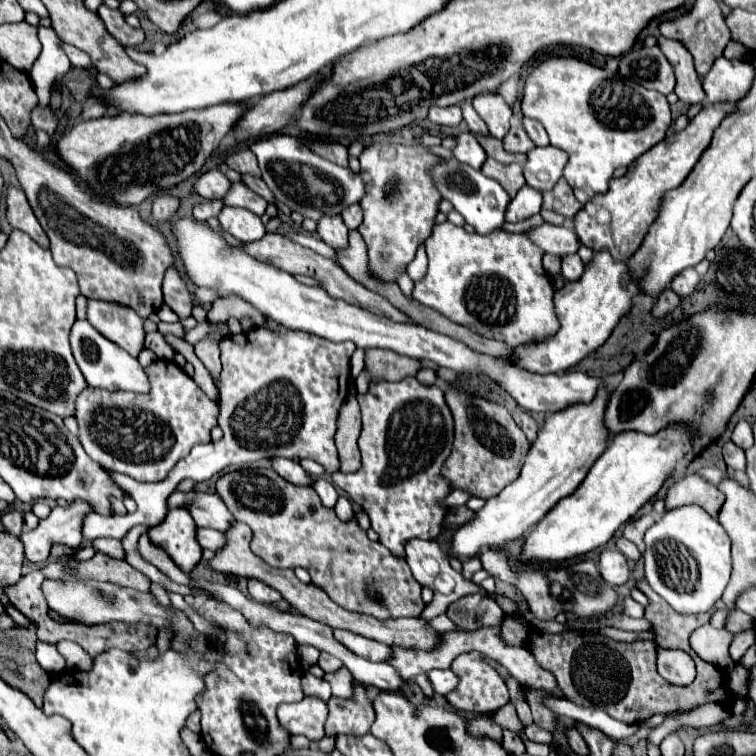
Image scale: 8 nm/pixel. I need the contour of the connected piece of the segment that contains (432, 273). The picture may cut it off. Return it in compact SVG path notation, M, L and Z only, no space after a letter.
M446 221L434 227L424 245L428 253L428 271L422 281L414 283L412 291L412 299L416 299L418 303L442 313L450 321L460 323L474 333L480 333L482 337L500 339L512 347L544 341L560 329L552 301L552 277L542 267L544 251L528 235L516 235L504 229L496 229L490 235L466 233L464 227Z

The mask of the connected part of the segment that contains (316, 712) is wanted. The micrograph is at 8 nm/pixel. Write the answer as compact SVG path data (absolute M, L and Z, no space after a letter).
M304 697L300 703L278 707L282 727L286 727L292 735L306 735L312 741L320 741L324 737L326 717L326 703L318 697Z

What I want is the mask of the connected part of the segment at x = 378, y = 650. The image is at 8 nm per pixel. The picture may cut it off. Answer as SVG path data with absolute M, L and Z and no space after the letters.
M334 629L334 639L346 645L352 653L358 657L364 657L368 661L388 661L390 659L390 647L382 645L374 639L366 639L356 633L348 633L344 629Z

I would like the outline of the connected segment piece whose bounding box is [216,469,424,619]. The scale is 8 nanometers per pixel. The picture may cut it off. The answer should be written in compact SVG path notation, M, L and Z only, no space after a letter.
M246 469L226 473L216 483L216 493L226 503L230 513L236 521L250 525L254 531L252 551L262 557L272 567L304 567L312 583L322 587L340 607L364 615L372 615L376 619L398 619L398 617L418 617L424 609L424 601L420 597L422 585L414 581L410 567L404 559L394 557L388 549L378 543L370 541L366 531L358 527L352 519L348 523L340 521L334 509L326 509L312 487L296 487L284 481L274 469Z

